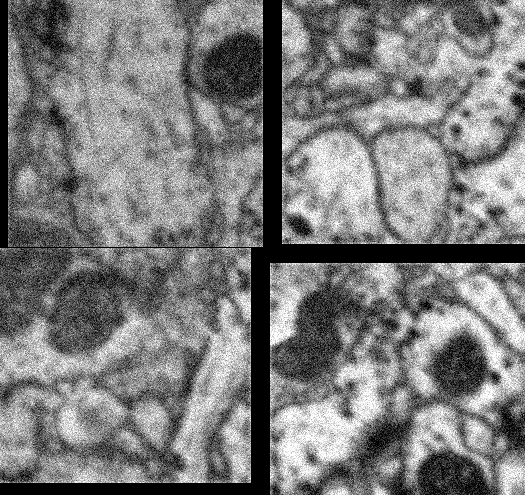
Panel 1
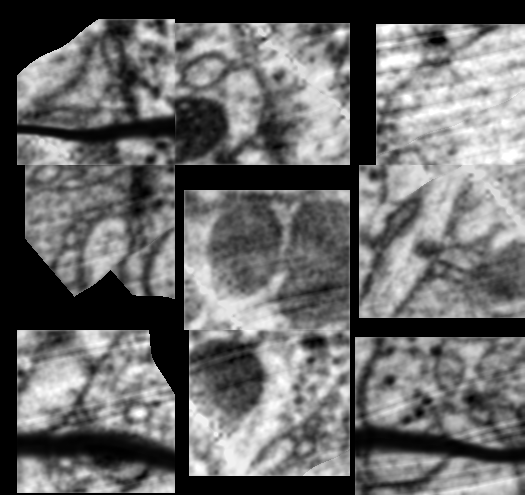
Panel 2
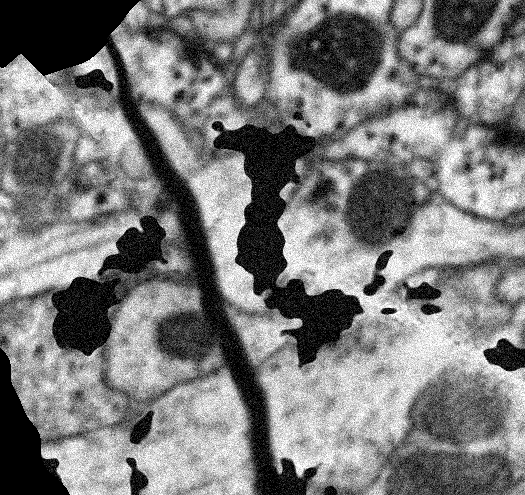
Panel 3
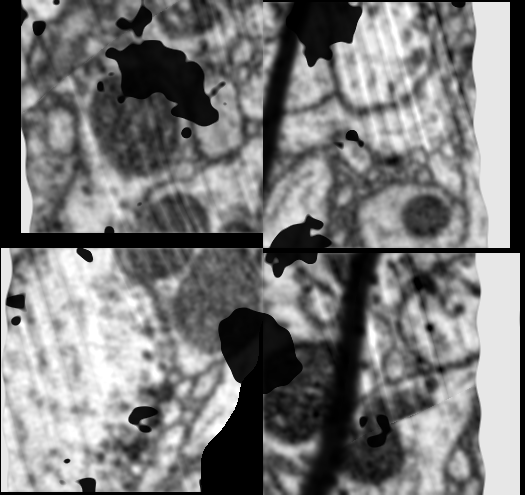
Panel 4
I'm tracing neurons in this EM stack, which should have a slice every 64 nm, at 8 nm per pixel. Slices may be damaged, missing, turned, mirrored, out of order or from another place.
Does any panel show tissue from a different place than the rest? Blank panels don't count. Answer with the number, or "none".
none

